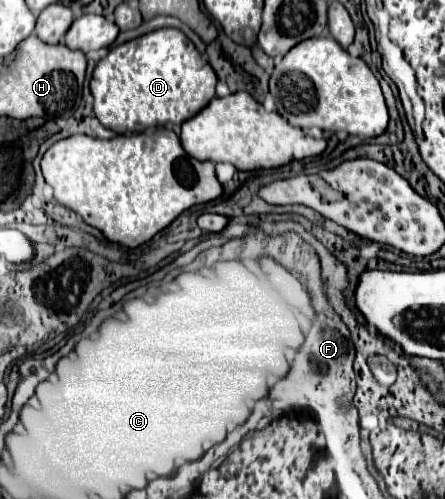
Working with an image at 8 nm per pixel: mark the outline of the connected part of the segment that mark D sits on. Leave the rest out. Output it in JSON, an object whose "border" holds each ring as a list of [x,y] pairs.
{"border":[[[165,27],[113,47],[97,63],[91,79],[91,93],[95,99],[93,109],[101,125],[117,133],[125,133],[125,131],[135,133],[151,125],[163,125],[167,121],[183,123],[189,117],[197,115],[215,97],[215,83],[217,83],[215,71],[207,61],[201,59],[201,53],[185,37],[185,33],[173,27]]]}

